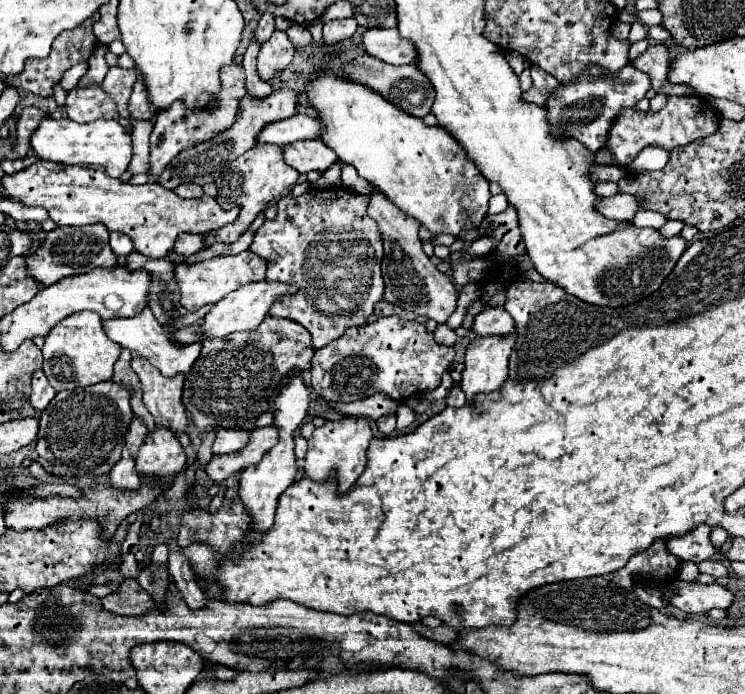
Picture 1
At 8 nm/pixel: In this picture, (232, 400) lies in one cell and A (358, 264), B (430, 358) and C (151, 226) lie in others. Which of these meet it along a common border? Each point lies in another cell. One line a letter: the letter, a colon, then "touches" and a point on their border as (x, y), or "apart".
A: touches (296, 322)
B: touches (311, 359)
C: apart

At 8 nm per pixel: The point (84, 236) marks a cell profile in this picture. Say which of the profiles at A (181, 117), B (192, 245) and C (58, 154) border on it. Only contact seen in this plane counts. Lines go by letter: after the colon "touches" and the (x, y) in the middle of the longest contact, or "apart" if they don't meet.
A: apart
B: apart
C: apart

